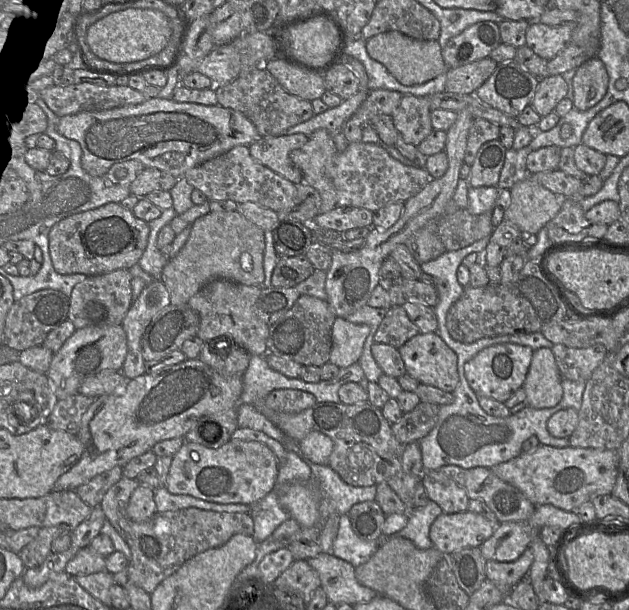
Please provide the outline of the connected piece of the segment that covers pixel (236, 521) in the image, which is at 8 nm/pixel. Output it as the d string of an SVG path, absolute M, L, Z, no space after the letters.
M121 478L109 488L99 507L130 548L132 557L128 561L125 577L146 593L151 594L160 582L193 556L224 545L236 534L253 537L254 523L249 513L220 513L186 508L157 513L147 521L134 522L127 515L127 506L131 494L139 485L136 479Z

